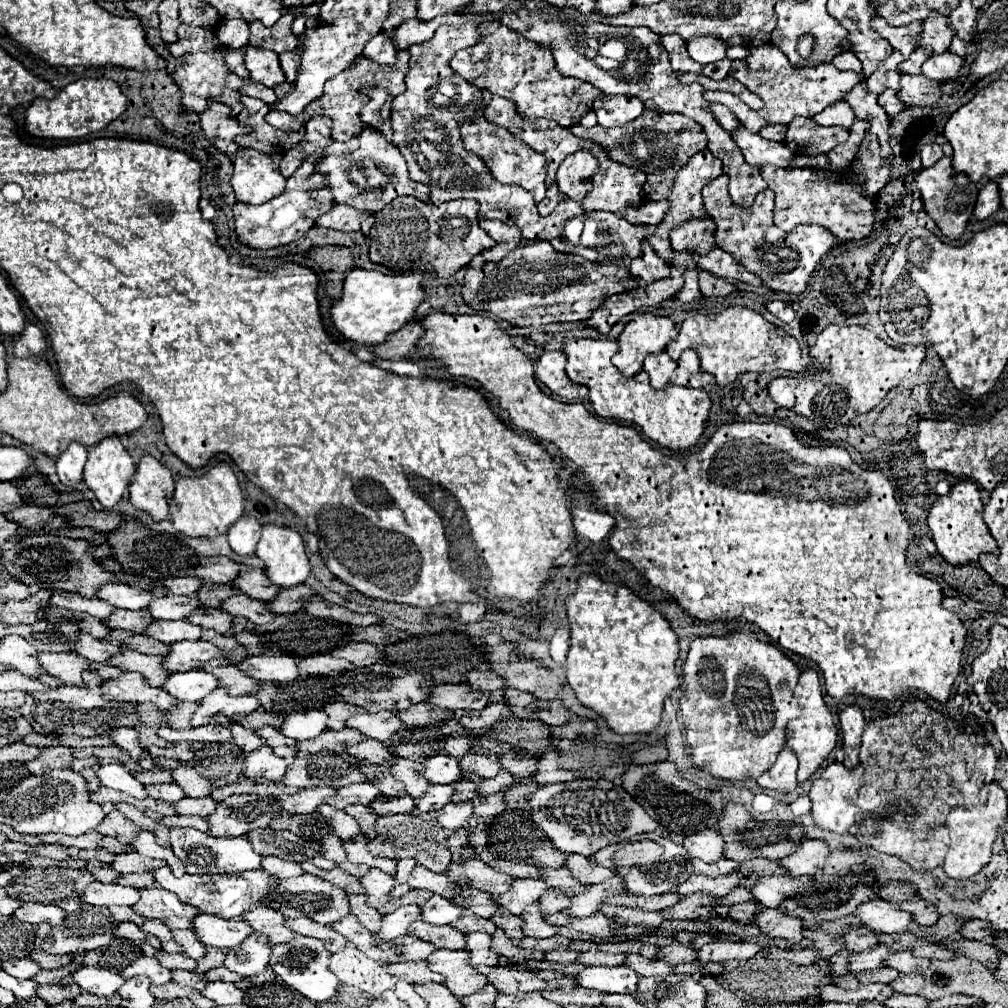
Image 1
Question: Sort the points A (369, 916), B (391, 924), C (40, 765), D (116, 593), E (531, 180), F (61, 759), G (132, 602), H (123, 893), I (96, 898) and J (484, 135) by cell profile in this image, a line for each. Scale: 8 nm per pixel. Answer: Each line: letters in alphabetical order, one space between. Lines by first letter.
A
B
C F
D G
E J
H I

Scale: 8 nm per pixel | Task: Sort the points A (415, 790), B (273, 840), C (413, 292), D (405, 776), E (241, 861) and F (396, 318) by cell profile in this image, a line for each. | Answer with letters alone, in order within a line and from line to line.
A D
B
C F
E

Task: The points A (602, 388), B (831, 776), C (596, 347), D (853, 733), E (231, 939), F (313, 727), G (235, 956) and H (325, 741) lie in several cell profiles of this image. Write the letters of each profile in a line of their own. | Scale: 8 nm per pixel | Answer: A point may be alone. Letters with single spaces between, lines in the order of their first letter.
A C
B
D
E
F
G
H

